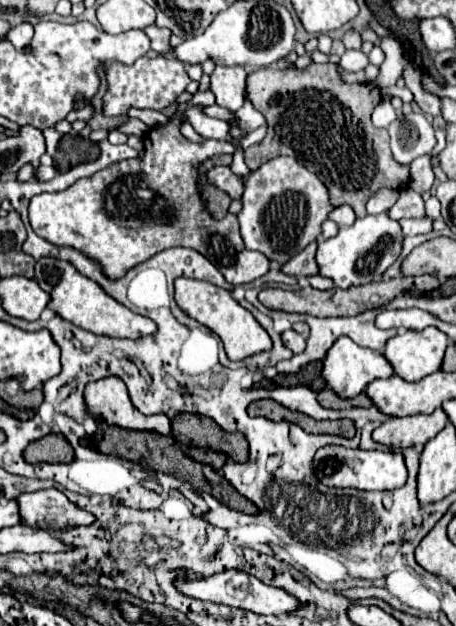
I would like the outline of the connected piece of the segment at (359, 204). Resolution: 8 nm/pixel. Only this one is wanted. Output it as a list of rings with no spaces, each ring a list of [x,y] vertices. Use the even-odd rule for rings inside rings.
[[[311,64],[305,70],[281,70],[267,66],[247,76],[247,100],[265,116],[265,138],[245,150],[245,164],[257,170],[277,156],[295,156],[329,188],[333,206],[349,204],[357,218],[365,216],[367,200],[381,188],[403,190],[409,170],[395,162],[389,150],[387,130],[371,126],[371,112],[379,104],[379,88],[373,84],[341,82],[335,64]]]

